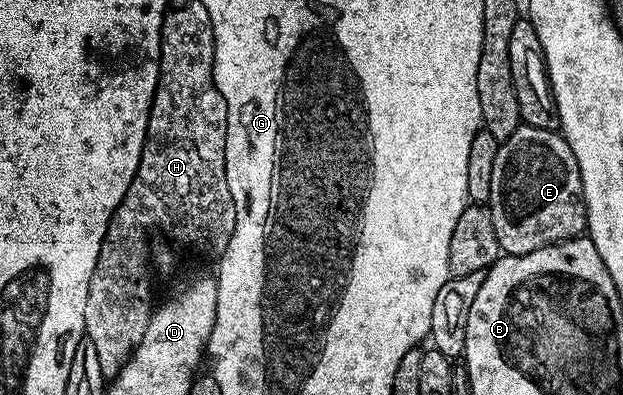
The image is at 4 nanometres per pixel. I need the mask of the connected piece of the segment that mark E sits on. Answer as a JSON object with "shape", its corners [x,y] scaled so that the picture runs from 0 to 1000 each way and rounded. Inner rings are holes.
{"shape":[[[836,311],[825,332],[825,342],[819,342],[811,357],[803,359],[799,392],[793,392],[793,446],[787,453],[787,504],[780,516],[793,554],[793,595],[799,595],[804,633],[819,651],[844,646],[851,635],[864,635],[878,620],[888,620],[897,610],[912,610],[918,600],[929,600],[944,577],[944,527],[937,519],[937,476],[934,473],[934,443],[928,433],[928,403],[921,403],[921,382],[915,382],[915,372],[905,359],[904,344],[889,327],[851,322]]]}

